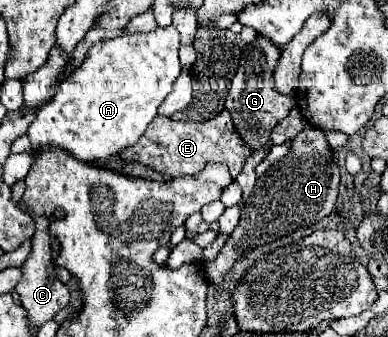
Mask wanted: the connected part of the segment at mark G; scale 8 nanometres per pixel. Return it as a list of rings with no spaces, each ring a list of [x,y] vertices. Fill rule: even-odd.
[[[256,37],[252,43],[248,43],[242,49],[242,57],[240,57],[240,65],[238,71],[230,83],[230,91],[226,95],[226,109],[232,115],[232,123],[242,139],[244,145],[248,145],[252,151],[256,149],[270,149],[272,141],[272,129],[288,117],[290,109],[296,105],[294,97],[288,95],[280,95],[274,91],[272,87],[272,71],[276,67],[276,59],[280,57],[280,49],[276,49],[274,43],[268,43],[268,39],[264,37]]]

